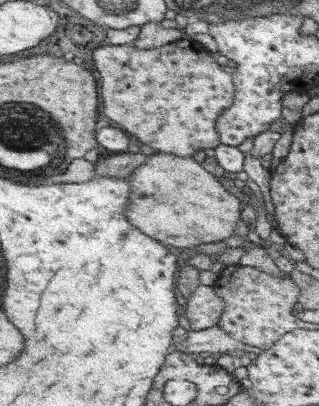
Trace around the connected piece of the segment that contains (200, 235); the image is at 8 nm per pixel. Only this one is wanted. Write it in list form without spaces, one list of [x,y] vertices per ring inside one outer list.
[[[154,152],[135,170],[128,177],[132,184],[132,202],[126,214],[133,226],[151,238],[167,246],[191,249],[236,236],[245,204],[241,204],[239,197],[229,192],[219,177],[207,172],[195,158]]]

